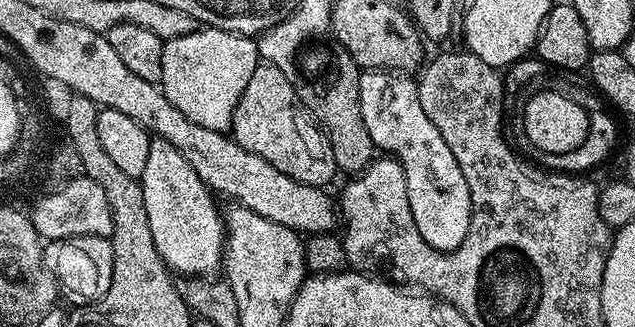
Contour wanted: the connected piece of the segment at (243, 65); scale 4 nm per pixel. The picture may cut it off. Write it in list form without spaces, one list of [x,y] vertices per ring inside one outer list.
[[[199,28],[188,36],[180,36],[163,45],[160,88],[166,99],[176,104],[176,109],[184,112],[184,116],[192,120],[192,124],[200,124],[200,128],[212,128],[226,132],[230,130],[234,119],[236,104],[240,96],[244,96],[244,88],[248,88],[248,80],[252,80],[252,72],[256,72],[259,64],[258,43],[253,37],[233,34],[227,30]]]

